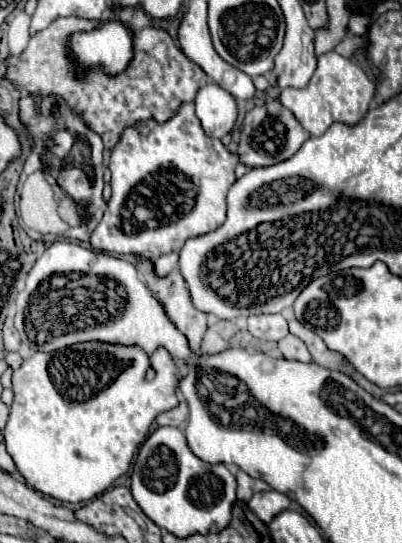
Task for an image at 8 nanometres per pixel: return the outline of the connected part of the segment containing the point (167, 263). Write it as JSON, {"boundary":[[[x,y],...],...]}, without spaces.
{"boundary":[[[170,253],[170,255],[162,255],[154,261],[154,273],[158,277],[168,277],[174,269],[178,267],[178,253]]]}

